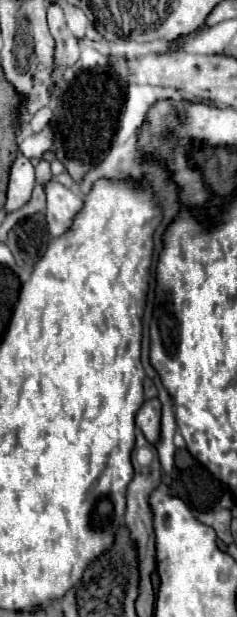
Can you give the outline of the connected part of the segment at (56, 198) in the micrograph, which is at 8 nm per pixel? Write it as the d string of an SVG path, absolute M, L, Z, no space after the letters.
M55 179L45 183L45 197L47 197L45 219L49 233L53 237L59 237L71 225L71 219L75 211L79 211L79 207L83 205L83 199Z

